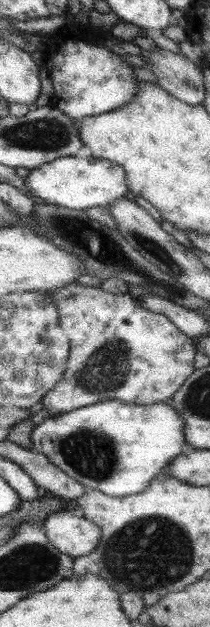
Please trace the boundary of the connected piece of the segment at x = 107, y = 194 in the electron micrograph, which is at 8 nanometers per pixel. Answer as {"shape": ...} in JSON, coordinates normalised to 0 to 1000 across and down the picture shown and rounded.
{"shape":[[[310,249],[167,270],[138,270],[110,292],[129,300],[138,314],[167,313],[281,330],[329,333],[424,333],[424,330],[505,330],[538,321],[576,317],[605,308],[595,271],[567,262],[519,255],[452,254],[438,249],[376,252]]]}

